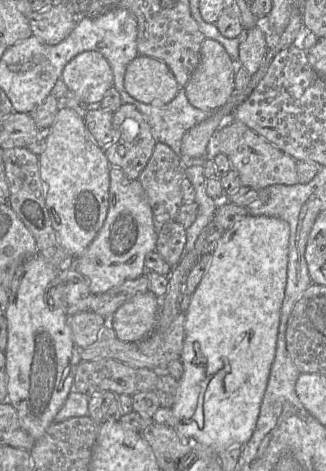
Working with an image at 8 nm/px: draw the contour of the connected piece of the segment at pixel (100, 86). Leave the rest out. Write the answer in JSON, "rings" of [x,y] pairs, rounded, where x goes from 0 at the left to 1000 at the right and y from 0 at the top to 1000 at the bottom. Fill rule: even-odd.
{"rings":[[[258,108],[196,142],[190,170],[273,227],[304,223],[347,183],[347,155],[331,130],[298,108]]]}

